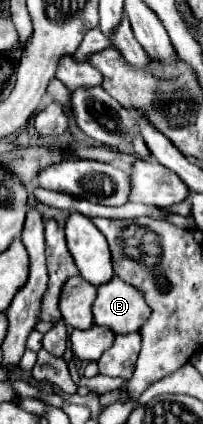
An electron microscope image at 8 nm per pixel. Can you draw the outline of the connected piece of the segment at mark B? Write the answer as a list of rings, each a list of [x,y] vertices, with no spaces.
[[[117,276],[97,286],[93,302],[93,320],[101,326],[111,328],[115,334],[127,334],[139,330],[149,318],[151,308],[145,304],[141,292],[131,288]]]

